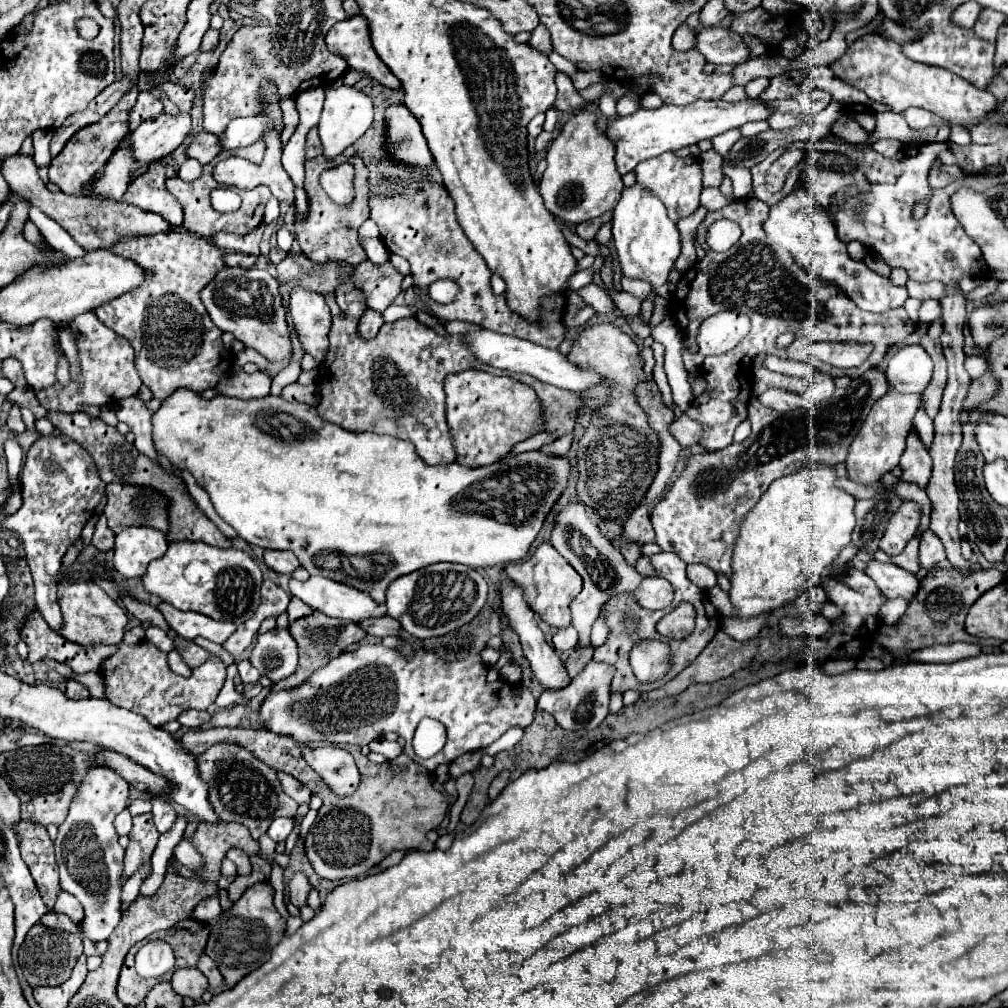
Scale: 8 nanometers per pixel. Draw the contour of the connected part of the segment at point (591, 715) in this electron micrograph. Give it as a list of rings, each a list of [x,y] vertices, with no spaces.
[[[588,662],[586,668],[570,682],[570,686],[558,692],[542,692],[536,702],[538,710],[550,710],[556,722],[566,730],[592,730],[608,716],[610,702],[610,680],[614,676],[614,666],[604,662]]]

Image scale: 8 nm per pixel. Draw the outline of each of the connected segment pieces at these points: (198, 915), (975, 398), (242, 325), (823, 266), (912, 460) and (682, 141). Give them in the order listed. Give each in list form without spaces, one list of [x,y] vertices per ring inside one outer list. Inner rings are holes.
[[[214,896],[214,898],[202,900],[202,902],[194,908],[192,918],[198,920],[198,922],[204,922],[204,924],[210,924],[210,922],[212,922],[214,918],[218,918],[220,914],[222,914],[222,906],[220,906],[218,896]]]
[[[986,372],[986,374],[984,374],[982,378],[978,378],[978,380],[972,380],[972,386],[970,386],[970,390],[968,390],[968,398],[966,398],[966,402],[964,402],[962,420],[966,418],[966,410],[968,410],[968,408],[972,408],[972,406],[978,404],[978,402],[988,400],[988,398],[994,394],[996,388],[998,388],[998,382],[994,382],[994,378],[990,378],[990,372]]]
[[[226,268],[218,272],[218,278],[202,290],[202,302],[212,318],[212,322],[234,338],[242,340],[246,348],[254,348],[270,362],[290,362],[294,356],[294,346],[290,340],[288,312],[284,312],[282,296],[278,292],[278,280],[266,270],[258,268]]]
[[[802,178],[798,180],[798,186],[786,198],[770,206],[770,218],[764,222],[764,230],[766,230],[766,236],[774,244],[786,246],[786,250],[794,256],[798,264],[818,274],[820,278],[838,284],[862,310],[884,312],[884,310],[902,306],[908,298],[906,288],[892,284],[890,278],[878,276],[864,262],[856,262],[848,256],[846,244],[840,242],[836,234],[836,226],[830,222],[826,208],[822,208],[814,200],[814,196],[808,192],[808,186]]]
[[[916,430],[908,432],[906,450],[900,458],[900,468],[904,470],[902,480],[910,480],[910,482],[916,482],[920,486],[926,486],[930,480],[932,458],[930,458],[926,446],[922,444],[922,440],[918,438]]]
[[[698,100],[688,106],[674,106],[674,104],[662,104],[656,110],[644,110],[630,116],[616,116],[606,126],[606,138],[616,148],[616,168],[620,174],[626,174],[636,168],[642,160],[654,158],[664,152],[672,152],[690,144],[696,144],[704,138],[714,138],[730,128],[740,128],[746,122],[752,120],[766,120],[770,116],[770,108],[766,108],[760,102],[746,100],[746,102],[724,102],[724,100]]]

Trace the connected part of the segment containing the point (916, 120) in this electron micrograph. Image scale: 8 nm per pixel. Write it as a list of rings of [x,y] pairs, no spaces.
[[[908,108],[906,112],[906,122],[910,128],[914,130],[922,130],[922,128],[928,128],[928,126],[950,126],[950,122],[942,120],[940,116],[928,112],[928,110],[920,110],[920,108]]]

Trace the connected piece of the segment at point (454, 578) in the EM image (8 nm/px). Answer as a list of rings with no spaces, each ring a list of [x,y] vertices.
[[[430,564],[418,572],[396,578],[386,590],[388,616],[396,618],[402,628],[416,638],[436,638],[472,622],[484,608],[488,594],[486,580],[464,564]]]

